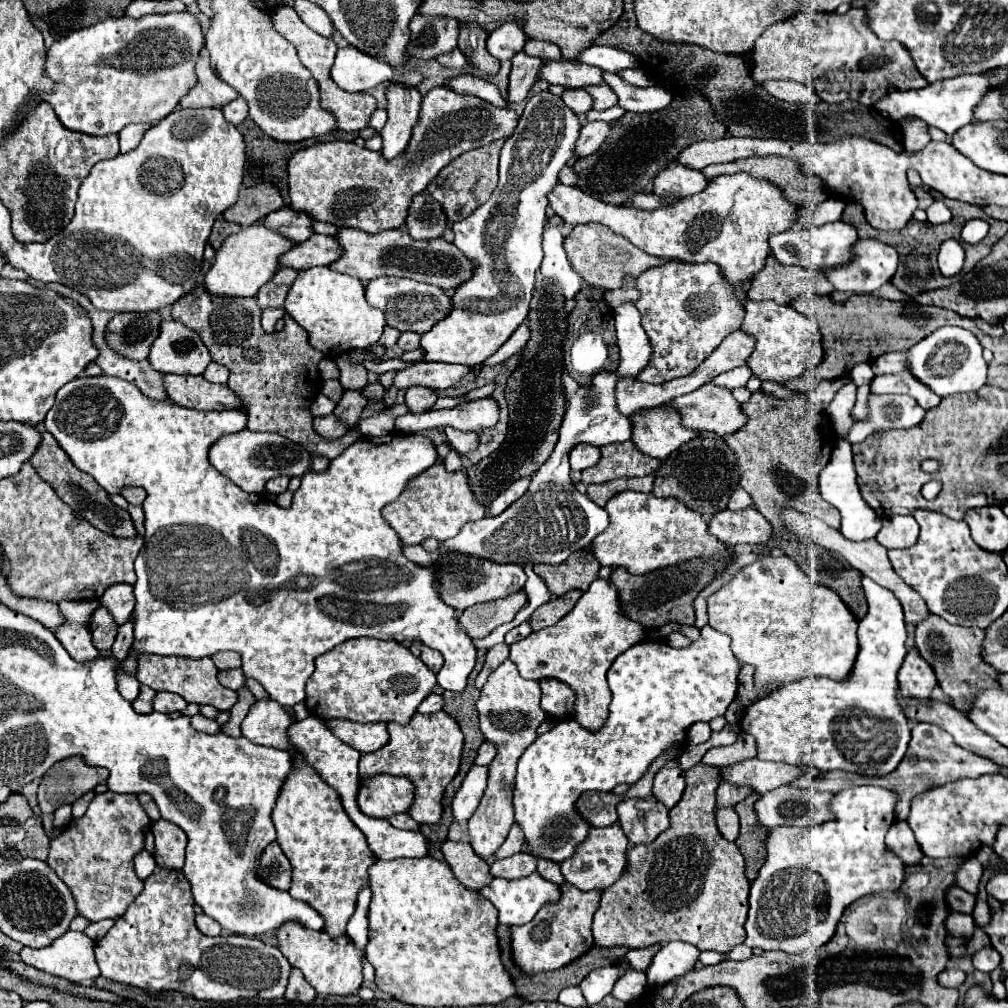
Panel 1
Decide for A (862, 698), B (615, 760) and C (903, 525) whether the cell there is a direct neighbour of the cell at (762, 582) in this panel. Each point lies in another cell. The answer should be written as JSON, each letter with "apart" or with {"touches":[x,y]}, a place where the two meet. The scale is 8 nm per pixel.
{"A":{"touches":[828,677]},"B":{"touches":[729,642]},"C":"apart"}

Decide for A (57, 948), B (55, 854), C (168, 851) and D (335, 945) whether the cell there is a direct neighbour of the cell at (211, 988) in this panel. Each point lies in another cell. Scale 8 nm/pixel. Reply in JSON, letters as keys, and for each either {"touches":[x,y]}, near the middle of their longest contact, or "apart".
{"A":{"touches":[95,959]},"B":{"touches":[132,901]},"C":{"touches":[167,866]},"D":{"touches":[284,956]}}

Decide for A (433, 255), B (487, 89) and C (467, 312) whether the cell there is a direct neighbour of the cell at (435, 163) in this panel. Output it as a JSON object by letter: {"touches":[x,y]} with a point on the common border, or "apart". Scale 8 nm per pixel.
{"A":{"touches":[371,232]},"B":{"touches":[475,96]},"C":{"touches":[515,129]}}

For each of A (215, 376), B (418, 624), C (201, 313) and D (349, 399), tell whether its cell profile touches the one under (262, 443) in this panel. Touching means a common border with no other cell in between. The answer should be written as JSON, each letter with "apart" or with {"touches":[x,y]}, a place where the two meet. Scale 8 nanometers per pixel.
{"A":"apart","B":{"touches":[223,474]},"C":{"touches":[282,436]},"D":"apart"}

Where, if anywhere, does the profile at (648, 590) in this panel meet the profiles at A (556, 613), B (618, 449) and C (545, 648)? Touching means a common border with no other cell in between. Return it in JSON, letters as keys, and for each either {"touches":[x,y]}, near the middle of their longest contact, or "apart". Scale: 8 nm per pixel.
{"A":"apart","B":"apart","C":{"touches":[620,607]}}

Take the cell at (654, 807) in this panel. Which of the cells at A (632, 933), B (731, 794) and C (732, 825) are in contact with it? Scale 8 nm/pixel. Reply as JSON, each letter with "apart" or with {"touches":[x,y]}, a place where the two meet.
{"A":{"touches":[658,835]},"B":"apart","C":"apart"}

